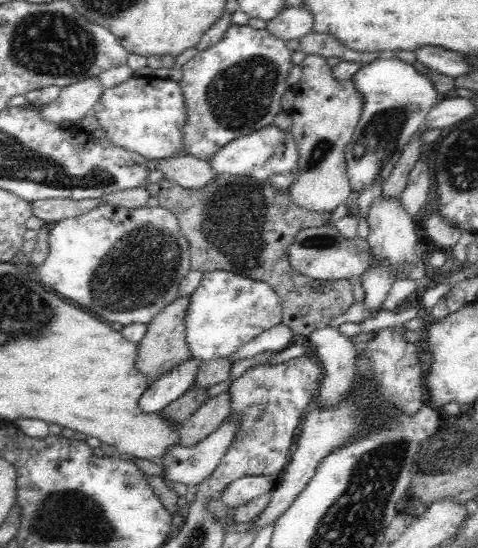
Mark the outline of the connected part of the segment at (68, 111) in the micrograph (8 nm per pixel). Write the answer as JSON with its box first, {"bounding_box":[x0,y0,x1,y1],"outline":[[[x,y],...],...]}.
{"bounding_box":[39,76,103,125],"outline":[[[99,76],[87,77],[62,88],[56,101],[39,108],[45,120],[53,124],[62,125],[64,121],[71,121],[75,125],[88,113],[92,113],[103,91]]]}

